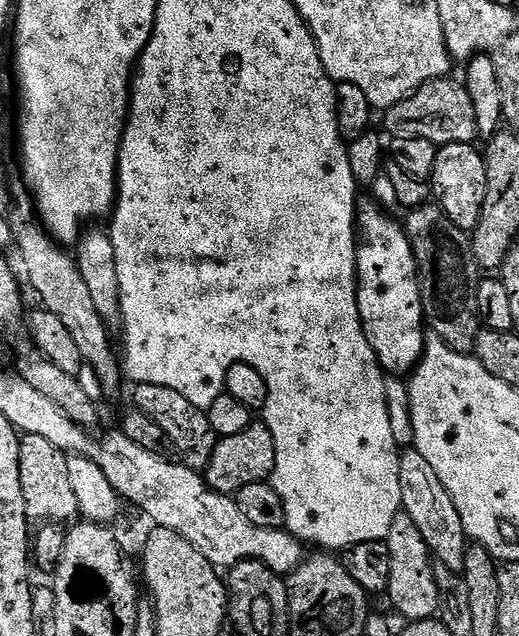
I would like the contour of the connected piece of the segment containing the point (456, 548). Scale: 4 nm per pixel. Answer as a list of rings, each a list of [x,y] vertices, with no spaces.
[[[408,448],[400,455],[400,483],[402,484],[402,510],[409,514],[420,530],[430,554],[441,566],[456,573],[463,573],[465,556],[468,549],[468,537],[462,527],[461,516],[451,500],[450,494],[438,479],[434,468],[427,463],[419,450]]]

